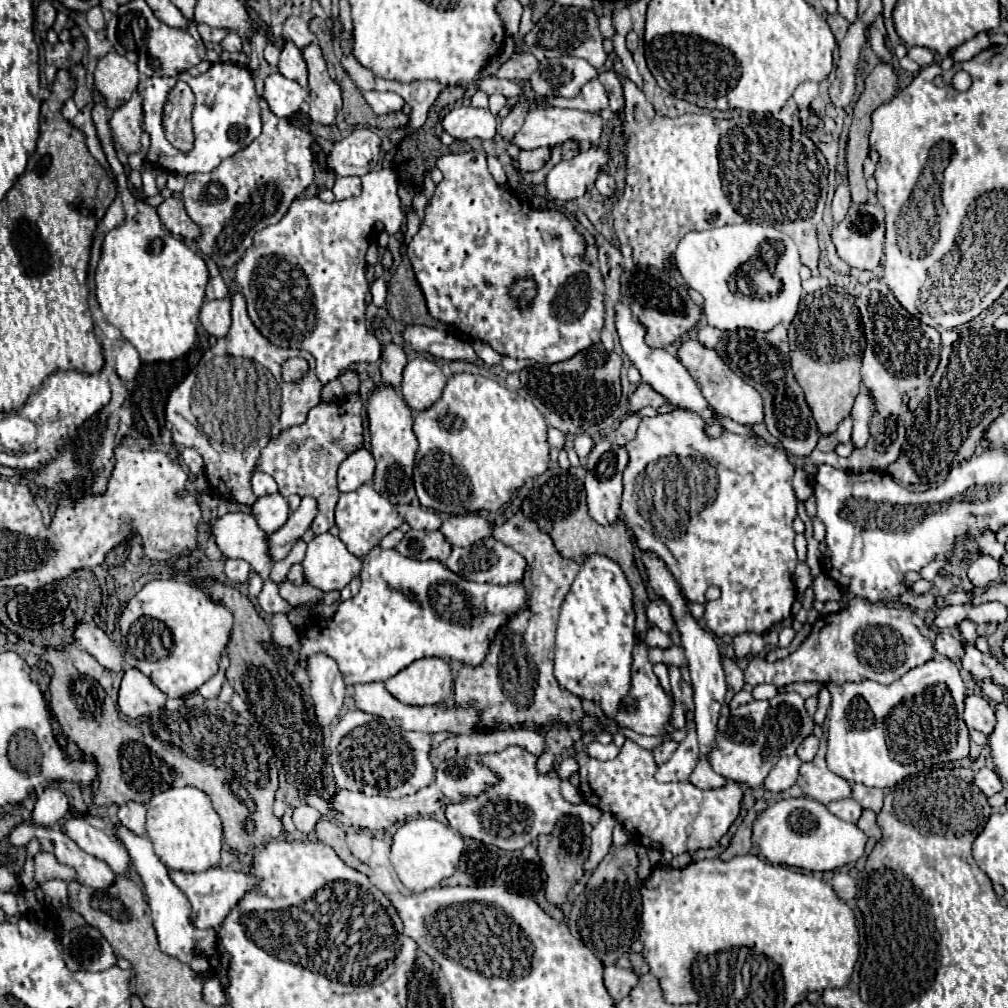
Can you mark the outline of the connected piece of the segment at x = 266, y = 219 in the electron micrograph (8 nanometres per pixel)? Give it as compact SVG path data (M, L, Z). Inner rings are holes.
M261 100L261 120L263 132L259 138L223 160L213 172L187 176L181 192L187 214L201 232L195 242L219 268L235 266L253 244L253 234L259 228L277 224L285 216L291 200L301 196L313 182L311 134L293 126L287 118L277 118L265 100Z

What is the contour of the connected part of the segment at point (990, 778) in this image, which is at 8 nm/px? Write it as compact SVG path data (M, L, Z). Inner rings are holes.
M989 768L977 770L973 784L975 784L985 796L993 796L993 794L997 794L997 792L1003 790L1003 784L1001 784L999 776L997 776L993 770L989 770Z

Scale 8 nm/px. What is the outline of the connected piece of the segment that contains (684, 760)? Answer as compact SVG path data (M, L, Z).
M693 712L687 714L687 724L689 724L687 738L679 744L675 754L663 766L659 766L659 770L655 774L655 778L659 782L681 782L681 780L687 780L689 774L695 770L695 766L699 762L699 746L697 746L697 736L695 736Z

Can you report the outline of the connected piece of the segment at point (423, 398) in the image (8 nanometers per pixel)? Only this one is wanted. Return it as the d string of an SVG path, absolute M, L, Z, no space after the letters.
M415 358L403 370L401 394L407 406L415 412L431 408L445 388L445 374L429 358Z

